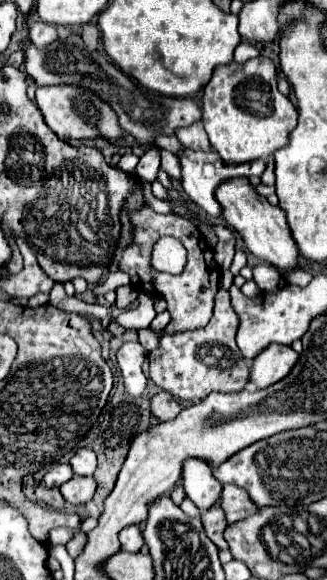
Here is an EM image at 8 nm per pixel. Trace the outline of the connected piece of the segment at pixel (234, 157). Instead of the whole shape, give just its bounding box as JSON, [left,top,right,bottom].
[202,56,298,164]

